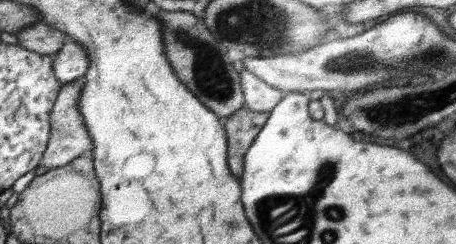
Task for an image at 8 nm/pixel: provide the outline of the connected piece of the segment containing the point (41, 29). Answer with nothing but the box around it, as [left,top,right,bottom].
[16,22,68,55]

